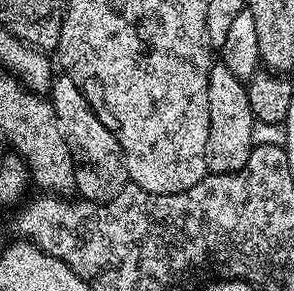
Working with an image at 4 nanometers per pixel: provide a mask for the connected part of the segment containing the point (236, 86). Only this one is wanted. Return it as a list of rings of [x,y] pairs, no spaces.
[[[222,63],[211,66],[209,75],[209,143],[207,168],[212,173],[236,173],[245,167],[252,146],[255,116],[249,107],[249,95],[244,82],[238,81]]]

